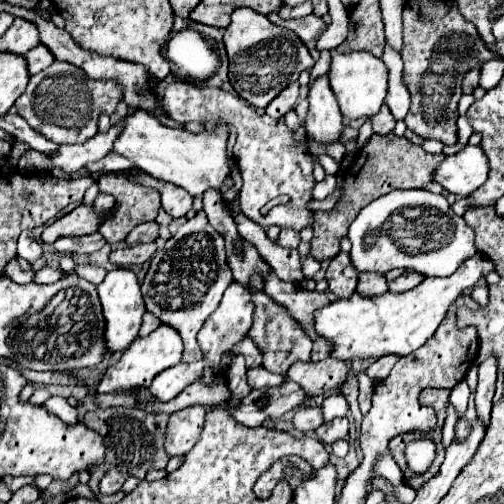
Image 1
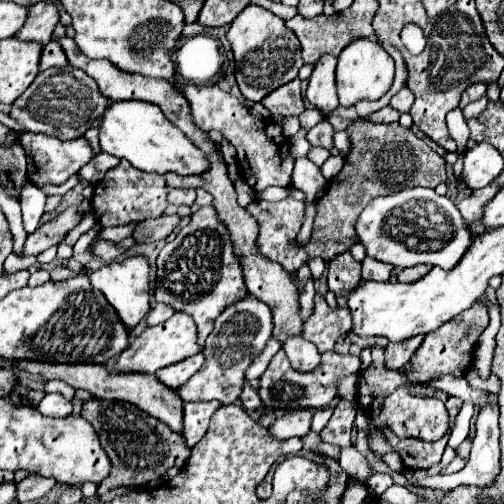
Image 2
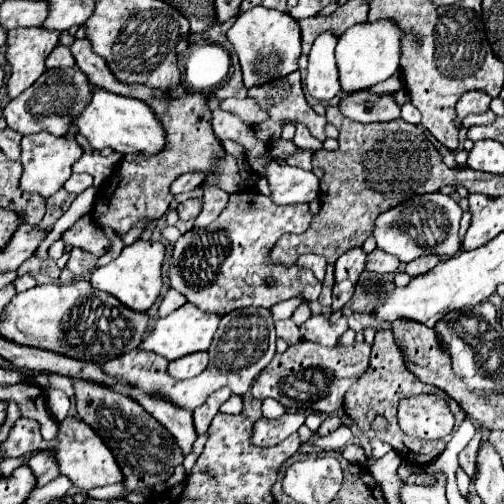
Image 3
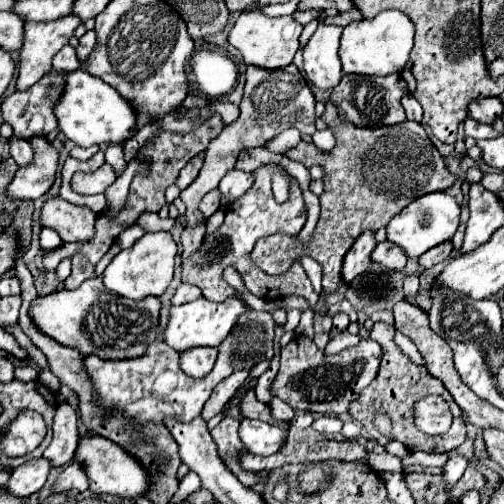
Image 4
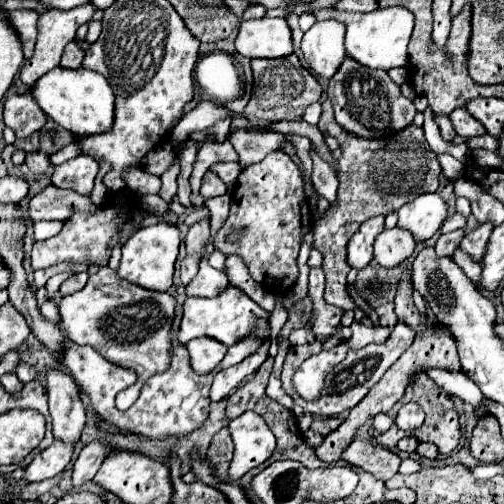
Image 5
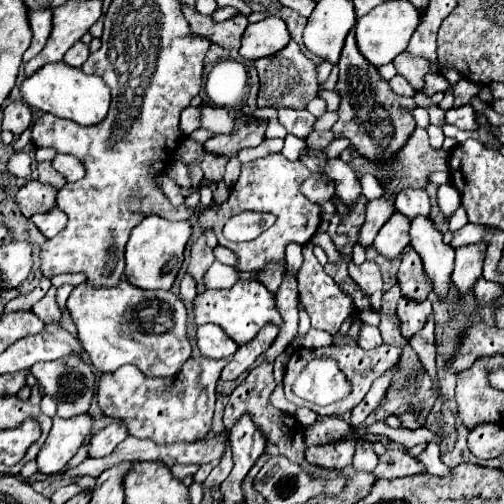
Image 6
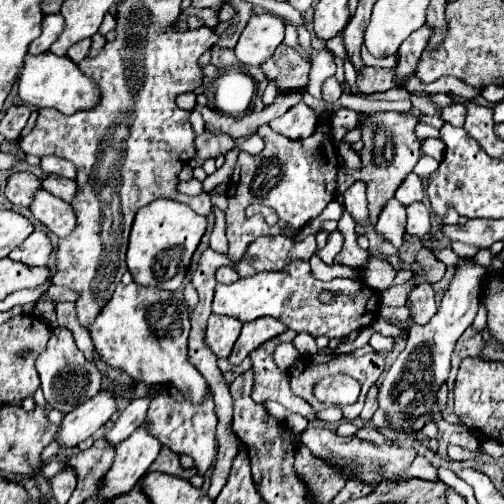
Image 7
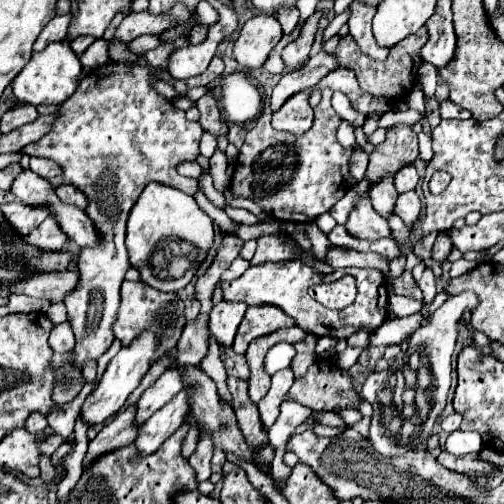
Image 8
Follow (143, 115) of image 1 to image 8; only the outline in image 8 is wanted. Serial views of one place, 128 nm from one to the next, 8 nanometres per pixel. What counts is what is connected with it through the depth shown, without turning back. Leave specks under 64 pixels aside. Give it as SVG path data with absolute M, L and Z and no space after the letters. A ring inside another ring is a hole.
M52 42L42 52L34 52L32 60L24 66L24 70L12 80L14 96L20 102L28 102L32 106L38 104L60 104L74 94L80 82L82 64L78 56L70 50L68 42Z

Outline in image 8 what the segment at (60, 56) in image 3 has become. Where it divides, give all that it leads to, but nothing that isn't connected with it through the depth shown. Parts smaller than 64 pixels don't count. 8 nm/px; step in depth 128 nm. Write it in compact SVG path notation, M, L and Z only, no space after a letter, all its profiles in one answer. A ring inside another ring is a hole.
M80 36L80 38L74 38L74 40L70 42L70 46L72 46L72 50L76 52L76 56L80 56L94 40L96 40L94 36Z

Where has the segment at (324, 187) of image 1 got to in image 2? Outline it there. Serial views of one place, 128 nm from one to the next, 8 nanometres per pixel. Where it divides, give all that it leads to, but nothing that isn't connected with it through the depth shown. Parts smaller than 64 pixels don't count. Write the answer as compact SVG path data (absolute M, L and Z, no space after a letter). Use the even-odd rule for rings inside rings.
M271 186L258 194L259 199L268 202L279 202L287 197L286 188Z

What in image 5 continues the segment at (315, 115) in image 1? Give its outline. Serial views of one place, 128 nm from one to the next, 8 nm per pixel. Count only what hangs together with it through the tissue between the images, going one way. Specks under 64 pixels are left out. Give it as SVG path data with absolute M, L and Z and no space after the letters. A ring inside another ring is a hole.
M334 18L318 20L302 38L306 64L322 78L332 78L342 64L344 52L344 22Z

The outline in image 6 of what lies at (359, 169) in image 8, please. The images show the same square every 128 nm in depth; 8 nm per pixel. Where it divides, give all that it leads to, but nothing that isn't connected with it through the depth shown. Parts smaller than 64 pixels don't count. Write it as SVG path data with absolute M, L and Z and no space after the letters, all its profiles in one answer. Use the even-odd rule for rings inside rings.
M326 112L321 117L317 118L313 131L320 129L330 130L334 122L336 122L336 112Z

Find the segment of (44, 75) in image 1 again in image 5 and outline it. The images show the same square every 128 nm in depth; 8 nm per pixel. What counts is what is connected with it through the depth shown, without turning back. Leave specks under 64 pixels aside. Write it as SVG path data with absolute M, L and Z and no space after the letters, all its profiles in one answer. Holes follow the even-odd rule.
M32 94L10 96L4 102L4 124L16 132L18 138L28 138L32 132L40 130L46 122L46 114L40 110Z

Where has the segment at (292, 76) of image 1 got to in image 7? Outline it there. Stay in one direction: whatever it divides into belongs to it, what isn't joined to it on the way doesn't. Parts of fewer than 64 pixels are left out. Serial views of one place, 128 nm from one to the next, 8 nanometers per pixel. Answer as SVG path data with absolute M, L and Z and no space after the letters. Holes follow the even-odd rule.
M274 14L252 16L236 44L236 58L246 66L262 66L284 40L284 20Z

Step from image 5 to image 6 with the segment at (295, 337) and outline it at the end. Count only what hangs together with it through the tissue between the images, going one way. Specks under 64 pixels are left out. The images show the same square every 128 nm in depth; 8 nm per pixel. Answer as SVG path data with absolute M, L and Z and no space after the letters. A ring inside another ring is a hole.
M310 330L306 336L296 336L292 340L294 346L306 346L306 348L324 348L324 346L332 346L334 344L334 336L324 332L324 330Z

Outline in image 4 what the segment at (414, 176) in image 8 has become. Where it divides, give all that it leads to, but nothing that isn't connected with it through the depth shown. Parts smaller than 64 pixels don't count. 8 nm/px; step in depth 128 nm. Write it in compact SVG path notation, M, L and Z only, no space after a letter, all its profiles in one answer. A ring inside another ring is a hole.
M436 192L436 194L426 194L410 202L402 212L398 212L390 222L388 222L388 240L400 246L410 258L418 258L430 248L434 248L440 242L446 242L454 236L458 230L460 222L460 206L456 200L446 194L446 192Z

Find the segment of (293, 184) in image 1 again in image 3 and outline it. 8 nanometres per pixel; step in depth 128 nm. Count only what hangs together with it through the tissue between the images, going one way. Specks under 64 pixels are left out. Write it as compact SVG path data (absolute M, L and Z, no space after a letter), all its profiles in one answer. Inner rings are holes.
M214 94L208 96L208 106L210 106L212 114L214 114L214 120L212 120L214 134L218 138L230 138L230 140L242 144L248 150L248 162L250 162L252 170L258 172L258 174L262 174L262 166L260 166L260 162L256 158L264 156L268 160L268 146L262 144L262 142L258 142L254 138L252 128L248 124L244 124L236 114L220 110L218 98Z

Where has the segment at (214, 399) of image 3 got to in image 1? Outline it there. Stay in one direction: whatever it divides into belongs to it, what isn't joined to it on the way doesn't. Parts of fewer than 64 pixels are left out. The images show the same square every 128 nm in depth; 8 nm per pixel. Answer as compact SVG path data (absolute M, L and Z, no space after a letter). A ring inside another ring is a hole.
M190 406L170 414L166 430L166 452L170 456L184 456L192 450L204 426L206 406Z

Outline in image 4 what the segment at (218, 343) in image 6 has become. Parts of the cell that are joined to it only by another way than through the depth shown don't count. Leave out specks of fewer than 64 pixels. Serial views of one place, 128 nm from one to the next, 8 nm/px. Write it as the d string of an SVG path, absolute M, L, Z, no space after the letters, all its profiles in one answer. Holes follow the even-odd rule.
M190 348L180 356L182 370L192 378L204 378L216 364L216 348Z

